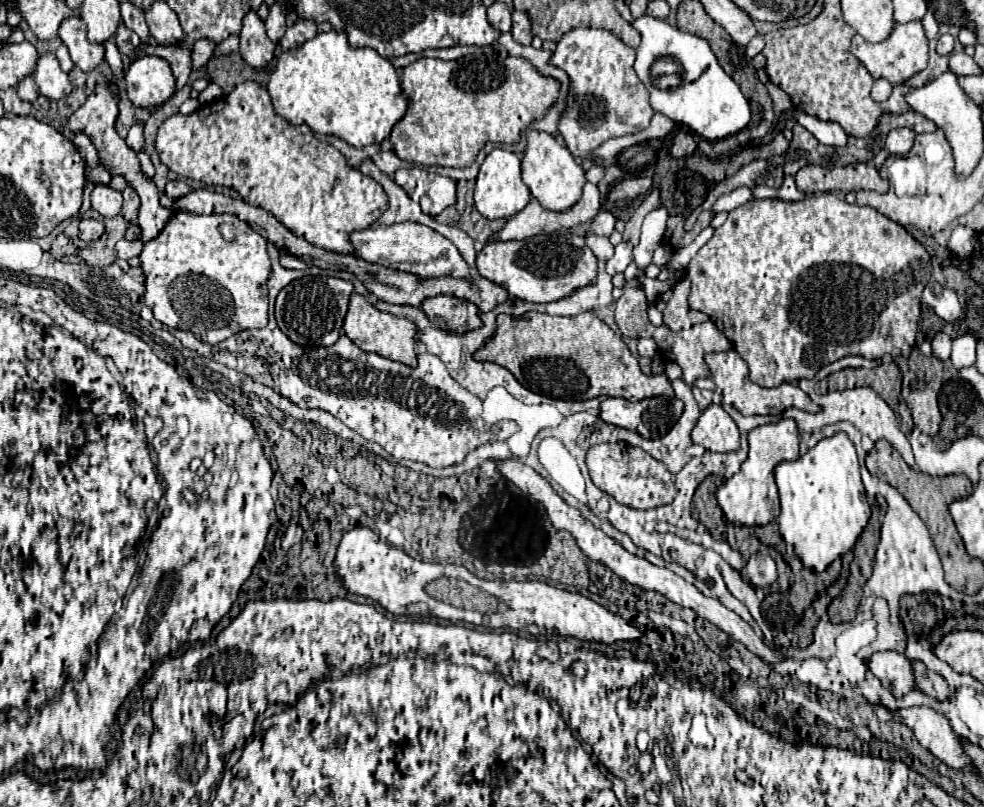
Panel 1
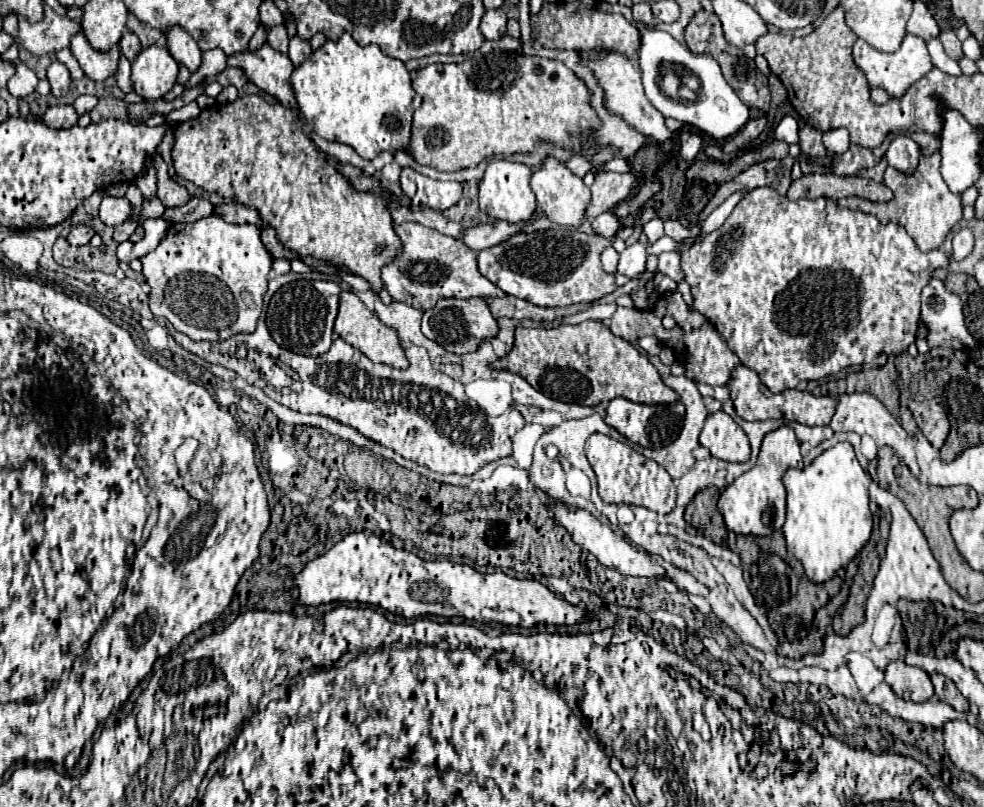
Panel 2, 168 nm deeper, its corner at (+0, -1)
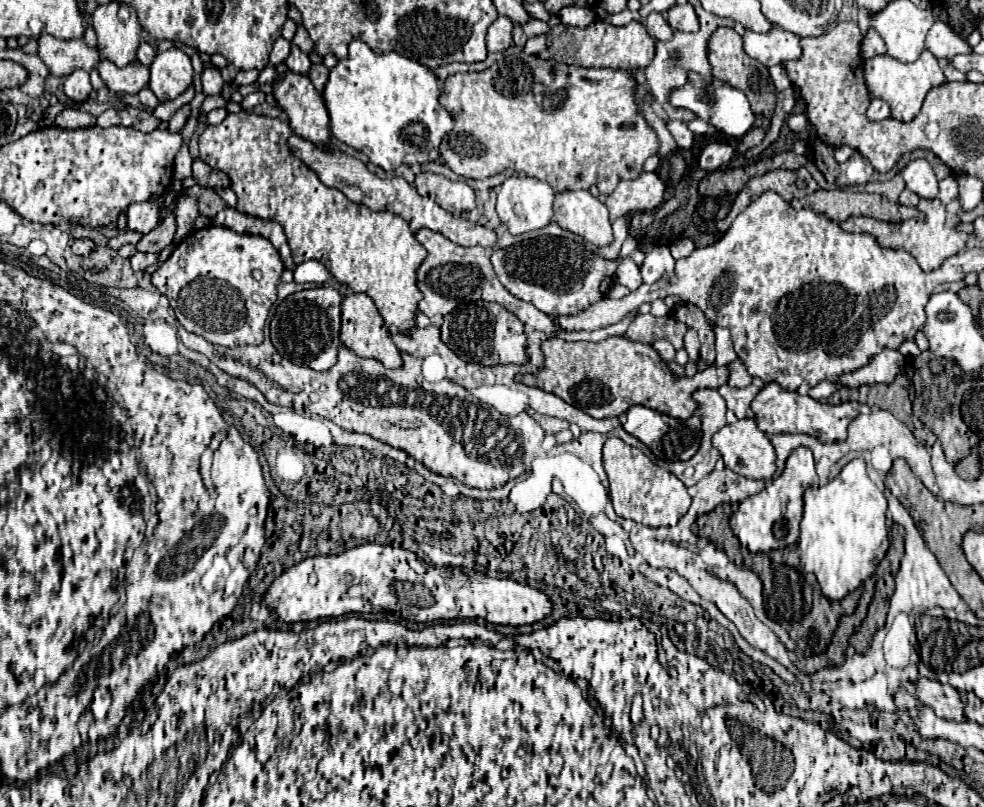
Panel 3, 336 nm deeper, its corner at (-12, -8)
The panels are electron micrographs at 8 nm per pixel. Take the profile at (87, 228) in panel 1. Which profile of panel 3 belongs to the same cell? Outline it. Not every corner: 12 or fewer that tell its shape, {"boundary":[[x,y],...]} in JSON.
{"boundary":[[80,238],[72,244],[72,252],[88,256],[96,244],[90,238]]}

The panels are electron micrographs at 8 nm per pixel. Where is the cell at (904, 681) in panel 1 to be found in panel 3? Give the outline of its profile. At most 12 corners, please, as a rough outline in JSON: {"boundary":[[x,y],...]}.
{"boundary":[[920,678],[914,696],[940,718],[966,720],[960,694],[950,684]]}

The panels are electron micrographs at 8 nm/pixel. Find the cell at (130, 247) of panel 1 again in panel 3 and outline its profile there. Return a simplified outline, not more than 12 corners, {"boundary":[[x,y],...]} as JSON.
{"boundary":[[137,252],[130,258],[134,272],[158,262],[155,253]]}

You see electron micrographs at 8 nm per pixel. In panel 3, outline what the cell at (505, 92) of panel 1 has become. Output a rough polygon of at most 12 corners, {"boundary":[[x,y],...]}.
{"boundary":[[510,56],[450,74],[440,162],[612,194],[658,138],[636,80]]}

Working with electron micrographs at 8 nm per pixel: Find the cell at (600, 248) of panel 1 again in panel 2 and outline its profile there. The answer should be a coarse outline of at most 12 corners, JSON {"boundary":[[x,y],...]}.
{"boundary":[[614,247],[602,253],[602,267],[614,275],[618,265],[618,253]]}

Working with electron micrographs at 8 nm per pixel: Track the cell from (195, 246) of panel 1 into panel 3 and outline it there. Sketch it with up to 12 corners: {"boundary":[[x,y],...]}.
{"boundary":[[192,230],[152,274],[210,344],[264,340],[284,264],[264,236]]}

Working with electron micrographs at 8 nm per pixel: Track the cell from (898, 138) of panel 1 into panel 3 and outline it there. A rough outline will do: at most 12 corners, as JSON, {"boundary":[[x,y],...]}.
{"boundary":[[926,158],[910,160],[900,174],[922,198],[936,196],[938,180]]}

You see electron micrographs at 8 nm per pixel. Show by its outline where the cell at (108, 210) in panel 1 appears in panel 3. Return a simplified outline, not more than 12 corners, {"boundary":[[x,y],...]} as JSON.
{"boundary":[[130,204],[128,230],[148,234],[160,224],[156,204]]}

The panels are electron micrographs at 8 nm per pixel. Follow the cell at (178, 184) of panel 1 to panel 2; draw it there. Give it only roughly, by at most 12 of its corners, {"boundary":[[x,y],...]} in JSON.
{"boundary":[[156,153],[156,197],[164,207],[186,205],[192,197],[168,175],[164,159]]}

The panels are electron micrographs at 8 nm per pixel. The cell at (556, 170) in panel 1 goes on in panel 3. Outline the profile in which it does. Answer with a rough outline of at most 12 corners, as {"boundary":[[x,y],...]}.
{"boundary":[[588,190],[554,198],[560,228],[604,246],[608,208]]}

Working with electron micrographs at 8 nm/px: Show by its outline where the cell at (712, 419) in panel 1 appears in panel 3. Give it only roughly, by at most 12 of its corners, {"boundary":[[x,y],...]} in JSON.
{"boundary":[[752,418],[720,428],[712,446],[740,476],[776,472],[776,452]]}

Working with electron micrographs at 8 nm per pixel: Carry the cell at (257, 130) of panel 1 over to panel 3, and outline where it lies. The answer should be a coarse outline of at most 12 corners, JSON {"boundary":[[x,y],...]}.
{"boundary":[[228,114],[198,140],[236,210],[284,228],[322,262],[414,328],[408,222],[322,184],[278,118]]}

